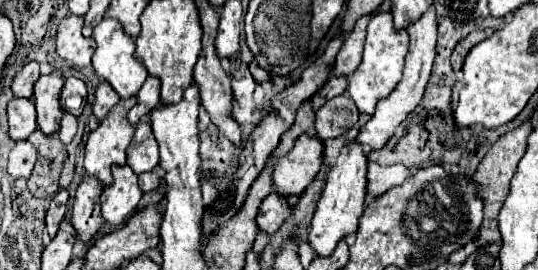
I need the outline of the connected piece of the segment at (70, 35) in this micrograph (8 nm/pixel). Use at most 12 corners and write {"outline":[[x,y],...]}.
{"outline":[[82,16],[58,24],[56,54],[78,68],[90,66],[92,38]]}

